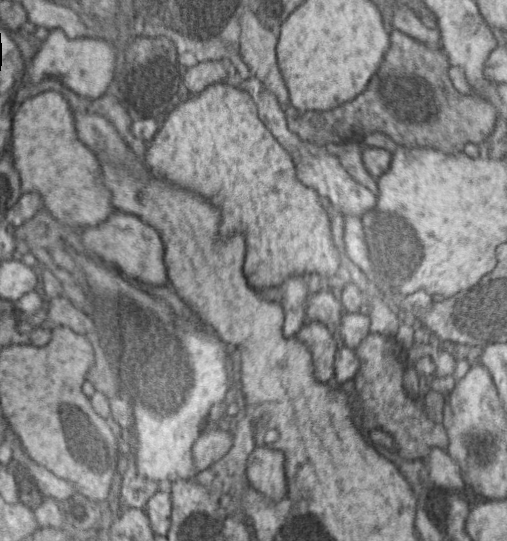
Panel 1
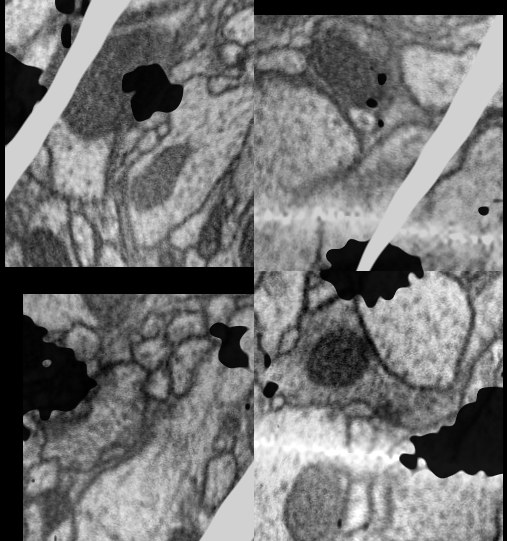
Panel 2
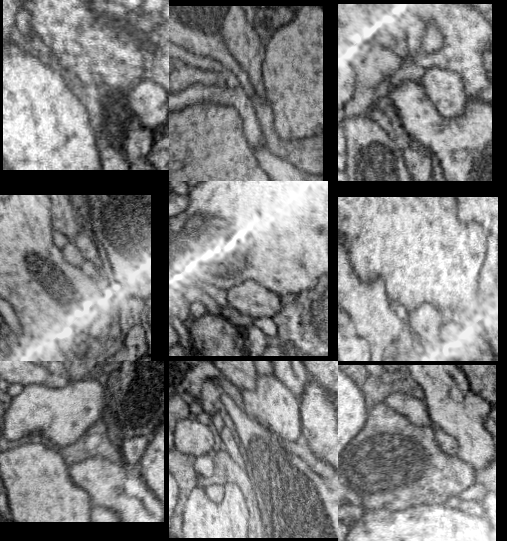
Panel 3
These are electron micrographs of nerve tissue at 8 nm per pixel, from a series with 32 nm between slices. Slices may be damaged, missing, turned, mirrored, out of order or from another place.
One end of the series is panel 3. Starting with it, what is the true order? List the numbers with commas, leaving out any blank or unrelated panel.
3, 2, 1

